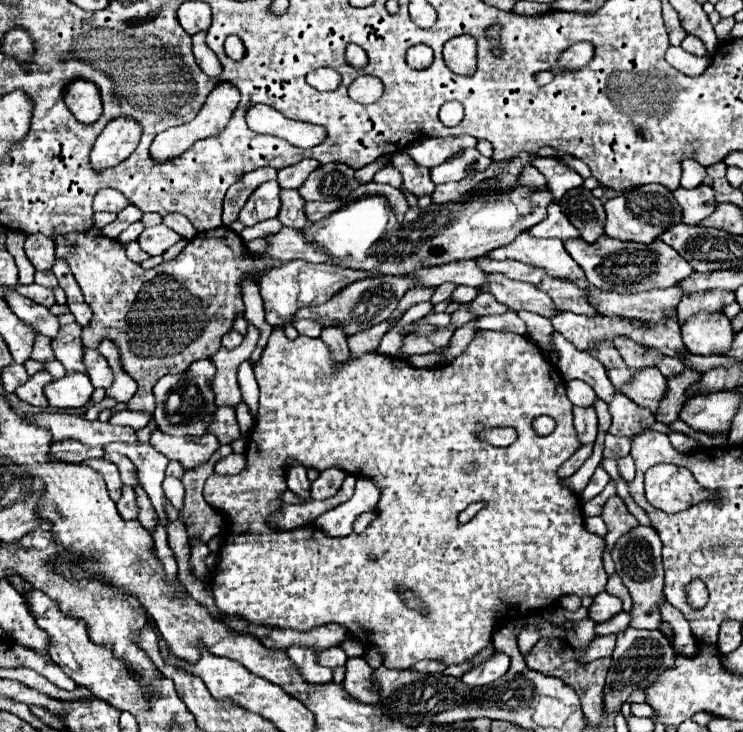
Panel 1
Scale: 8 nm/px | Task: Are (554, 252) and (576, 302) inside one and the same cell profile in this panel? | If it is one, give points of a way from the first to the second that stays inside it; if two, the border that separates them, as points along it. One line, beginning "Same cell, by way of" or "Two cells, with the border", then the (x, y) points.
Two cells, with the border (546, 275), (561, 279), (562, 281), (569, 281), (581, 288), (590, 287)

